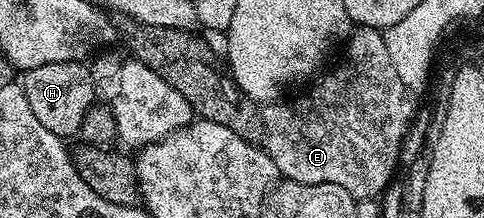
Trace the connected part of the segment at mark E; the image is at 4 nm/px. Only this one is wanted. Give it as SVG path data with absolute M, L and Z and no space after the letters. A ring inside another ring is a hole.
M365 25L352 28L342 53L343 62L332 73L324 72L304 97L299 97L296 101L280 99L262 106L262 144L273 159L275 172L280 178L306 185L333 183L337 187L345 187L345 191L349 191L356 199L375 199L395 173L399 148L411 125L411 112L415 105L411 102L409 87L403 77L397 75L393 59L389 59L389 47L385 47L385 39L380 30Z

